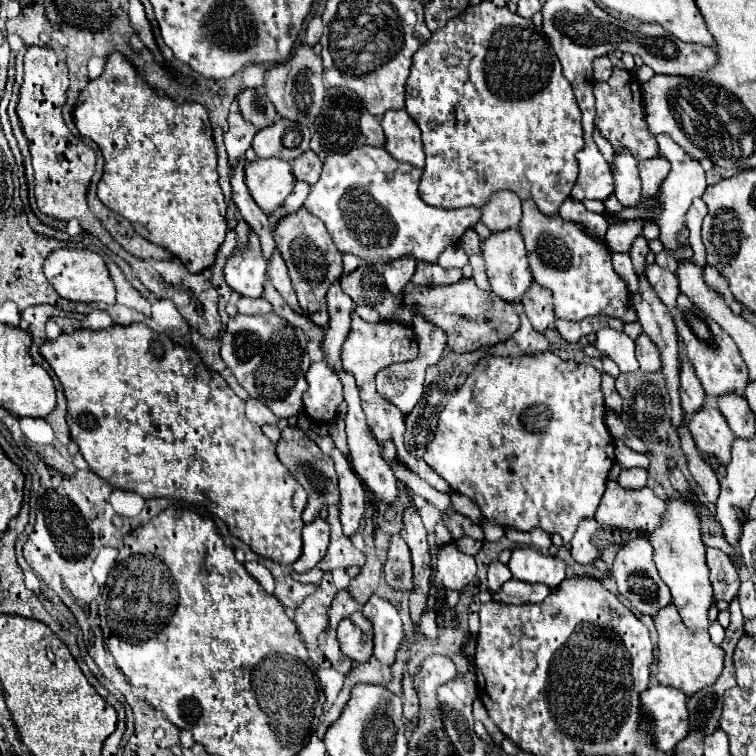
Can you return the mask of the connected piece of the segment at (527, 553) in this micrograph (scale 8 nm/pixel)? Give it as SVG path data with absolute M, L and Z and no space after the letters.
M516 548L512 550L512 558L508 562L512 578L528 582L528 584L546 584L556 588L564 578L564 562L554 556L544 556L532 548Z

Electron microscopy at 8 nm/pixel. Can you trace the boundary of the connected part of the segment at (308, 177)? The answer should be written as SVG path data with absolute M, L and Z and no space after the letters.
M312 150L304 152L300 158L294 160L292 174L296 176L296 180L304 180L308 184L314 184L314 182L318 182L320 172L322 172L322 160Z

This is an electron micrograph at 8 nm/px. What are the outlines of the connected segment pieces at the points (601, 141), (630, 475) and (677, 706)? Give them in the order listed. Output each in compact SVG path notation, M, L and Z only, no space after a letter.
M594 128L593 134L594 141L596 142L600 152L604 156L609 165L612 164L614 159L614 149L610 142L608 142L599 132L598 128Z
M624 468L620 472L618 484L624 488L630 488L630 490L638 490L638 488L646 486L646 478L648 478L648 474L644 468Z
M652 684L640 694L640 706L648 728L652 730L652 744L658 750L672 750L688 732L686 696L680 690Z

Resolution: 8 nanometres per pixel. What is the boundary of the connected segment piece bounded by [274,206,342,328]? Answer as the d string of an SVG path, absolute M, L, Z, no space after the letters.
M304 206L286 218L282 218L274 230L276 248L282 254L292 286L298 294L298 302L306 316L316 322L320 328L328 326L328 312L326 312L326 292L328 288L342 276L342 252L336 250L332 238L328 236L328 228L320 218L310 214Z

